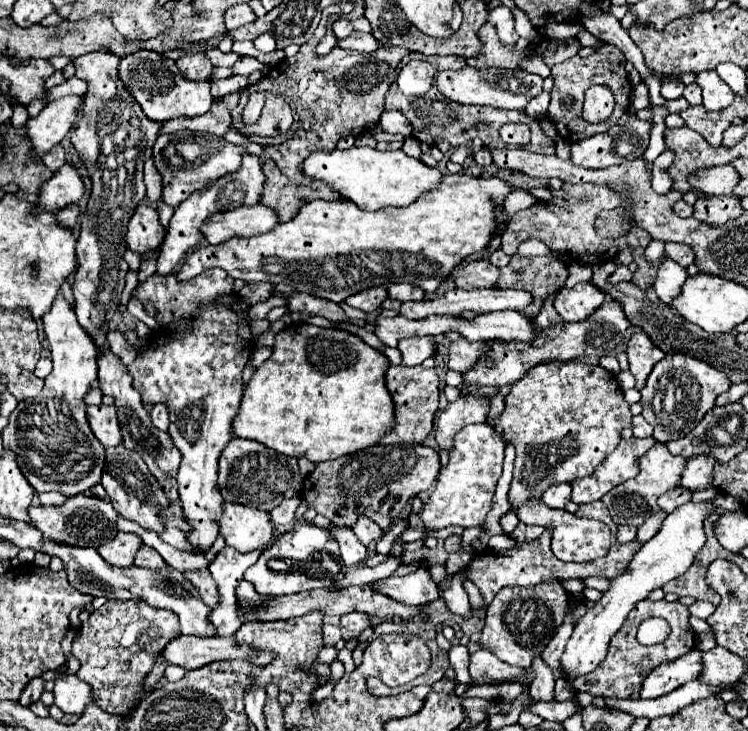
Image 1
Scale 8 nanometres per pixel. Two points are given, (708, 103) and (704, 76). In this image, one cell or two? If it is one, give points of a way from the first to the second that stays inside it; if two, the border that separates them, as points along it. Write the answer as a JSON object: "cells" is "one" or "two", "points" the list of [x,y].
{"cells":"one","points":[[716,96]]}

